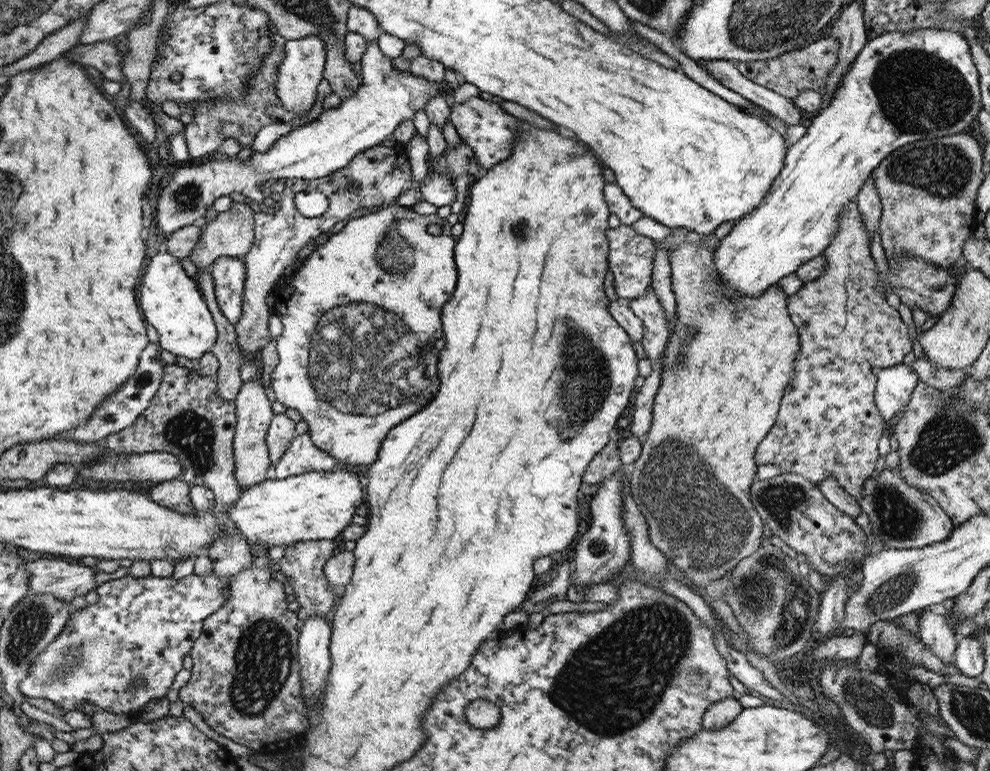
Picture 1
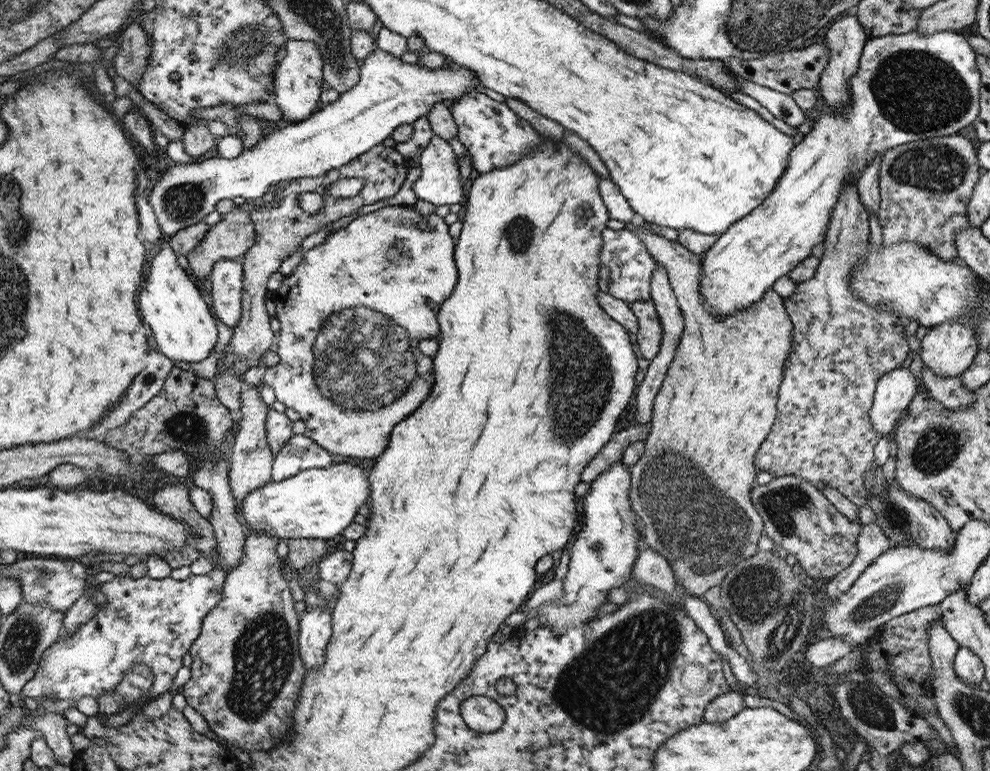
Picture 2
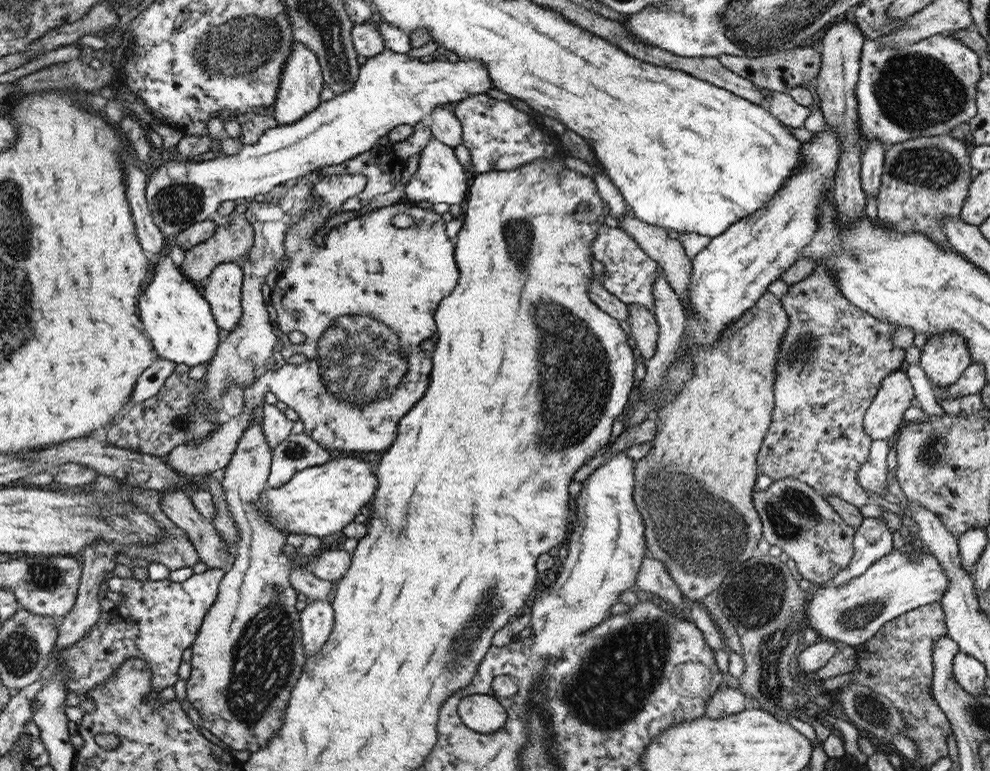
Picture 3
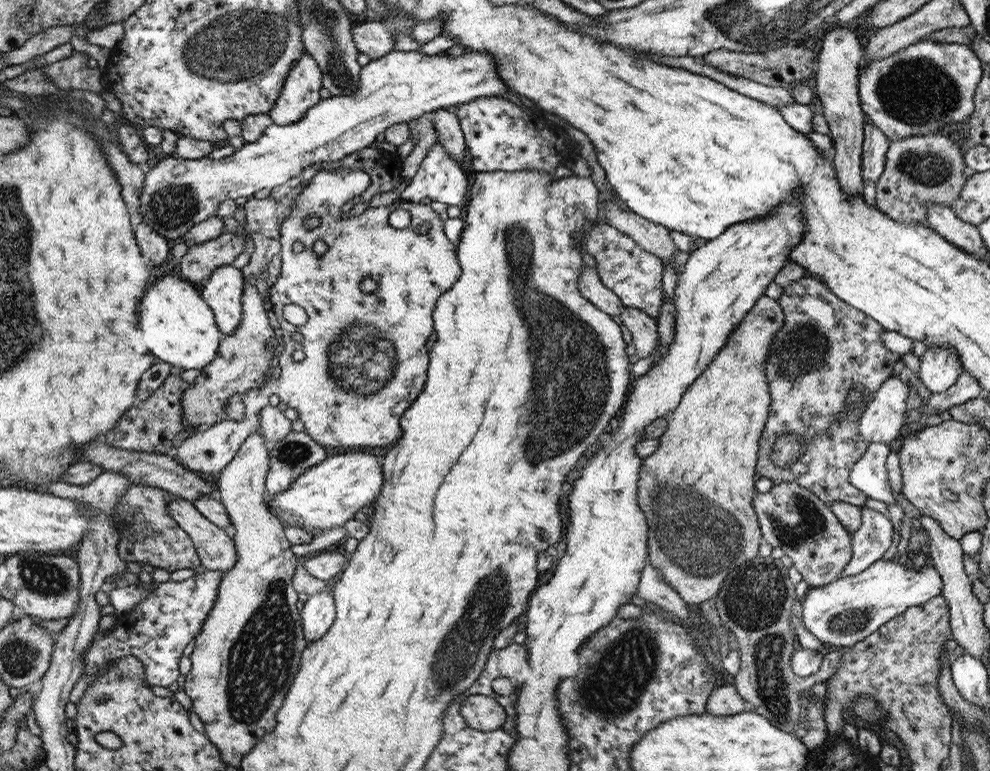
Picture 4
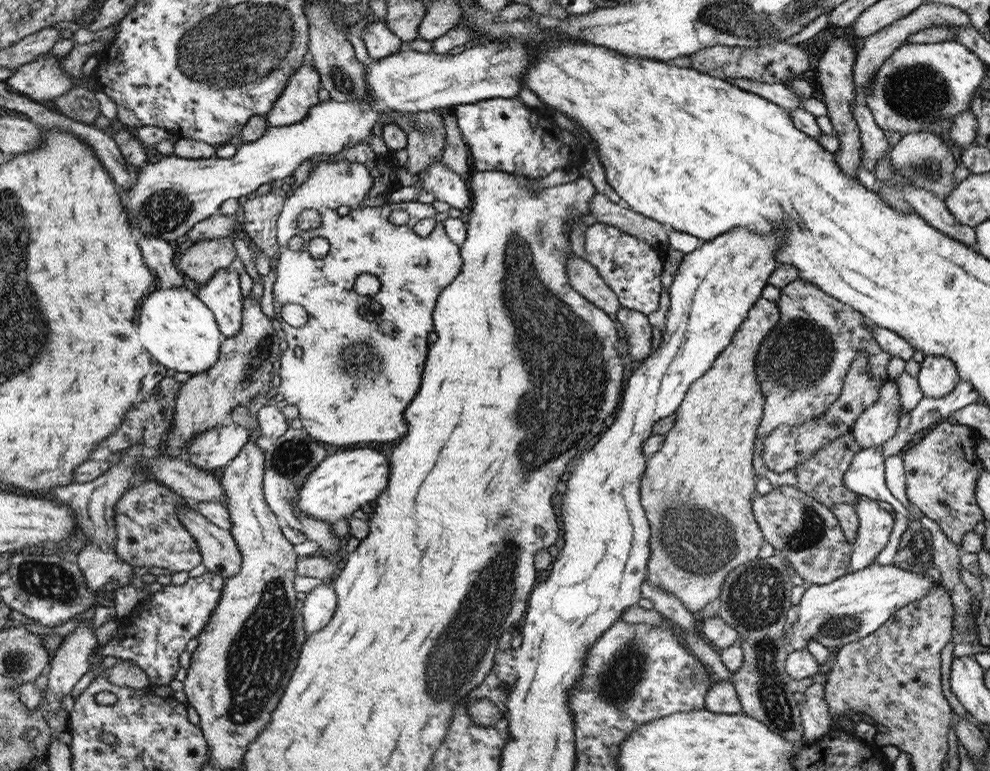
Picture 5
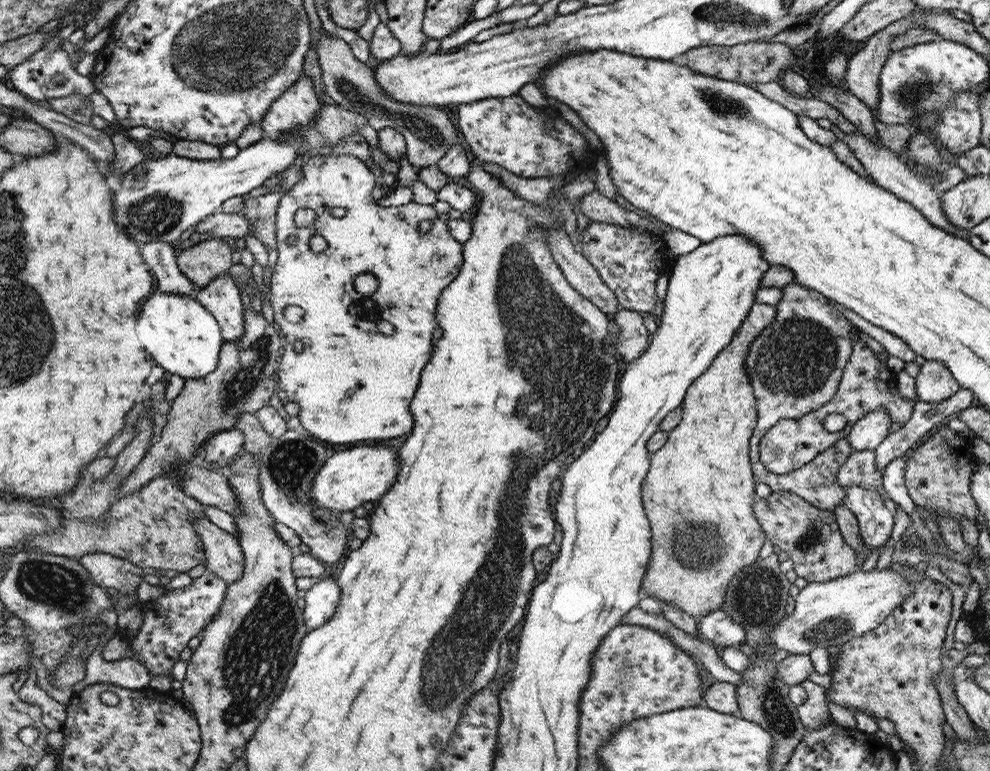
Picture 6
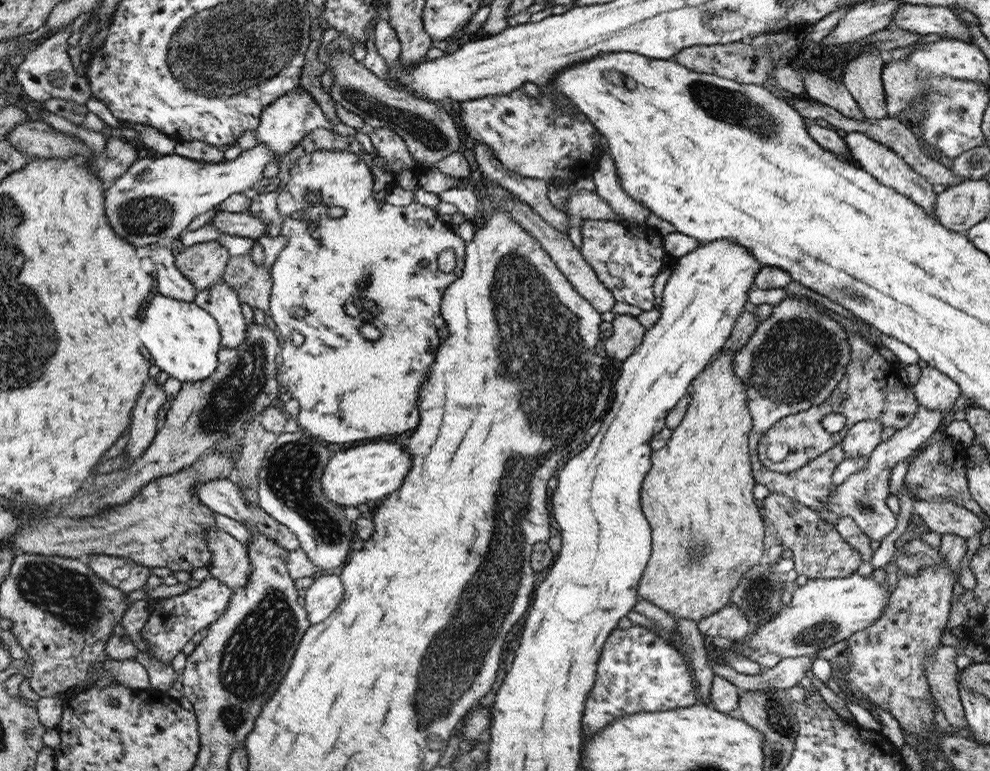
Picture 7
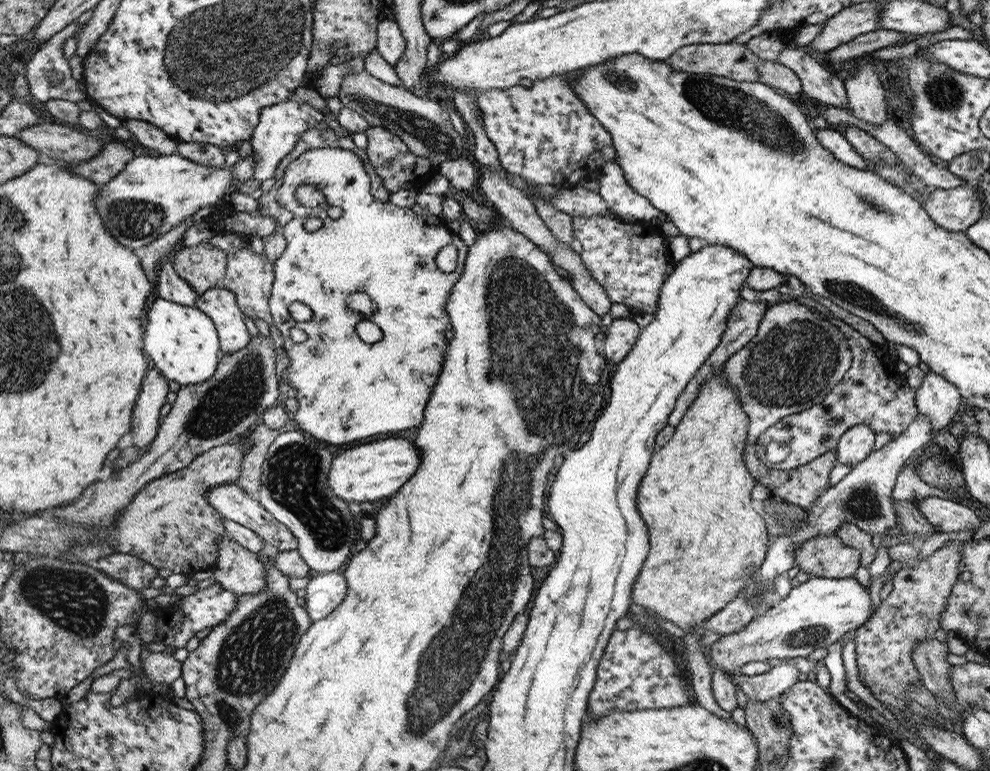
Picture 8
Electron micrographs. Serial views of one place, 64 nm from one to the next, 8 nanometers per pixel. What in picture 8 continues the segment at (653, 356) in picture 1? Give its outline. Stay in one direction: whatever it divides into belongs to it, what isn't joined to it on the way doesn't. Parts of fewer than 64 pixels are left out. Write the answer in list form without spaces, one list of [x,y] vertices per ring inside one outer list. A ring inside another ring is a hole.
[[[617,318],[604,329],[601,339],[602,355],[614,365],[619,363],[634,348],[634,343],[641,333],[641,327],[632,319]]]

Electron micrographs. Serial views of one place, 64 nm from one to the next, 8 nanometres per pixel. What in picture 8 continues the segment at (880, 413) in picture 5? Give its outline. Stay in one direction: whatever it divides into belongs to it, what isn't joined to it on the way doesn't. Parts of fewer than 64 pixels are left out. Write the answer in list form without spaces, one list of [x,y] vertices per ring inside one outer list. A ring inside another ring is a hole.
[[[858,424],[847,430],[836,445],[836,463],[854,464],[862,462],[873,450],[876,432],[868,424]]]

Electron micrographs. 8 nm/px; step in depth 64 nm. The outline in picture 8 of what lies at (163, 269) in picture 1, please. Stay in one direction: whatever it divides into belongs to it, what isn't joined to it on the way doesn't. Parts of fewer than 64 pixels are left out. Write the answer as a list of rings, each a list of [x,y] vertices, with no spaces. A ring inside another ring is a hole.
[[[156,299],[148,314],[148,332],[146,332],[146,346],[150,346],[150,358],[154,360],[153,366],[167,380],[178,382],[181,387],[208,382],[220,365],[221,339],[217,332],[217,326],[210,316],[198,310],[198,308],[180,305],[163,299]]]

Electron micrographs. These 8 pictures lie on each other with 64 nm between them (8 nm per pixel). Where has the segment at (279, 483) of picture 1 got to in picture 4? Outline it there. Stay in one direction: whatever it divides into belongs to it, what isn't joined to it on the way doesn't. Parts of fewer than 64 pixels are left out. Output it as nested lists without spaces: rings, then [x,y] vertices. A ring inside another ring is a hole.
[[[346,452],[336,454],[326,458],[321,464],[313,466],[306,470],[306,473],[300,474],[290,489],[284,492],[278,492],[274,498],[266,496],[266,505],[270,506],[271,511],[282,523],[292,525],[292,527],[307,528],[315,530],[316,533],[328,530],[330,528],[344,526],[346,521],[354,519],[356,513],[366,505],[372,505],[376,496],[384,484],[384,473],[382,473],[382,464],[380,458],[368,452]]]

